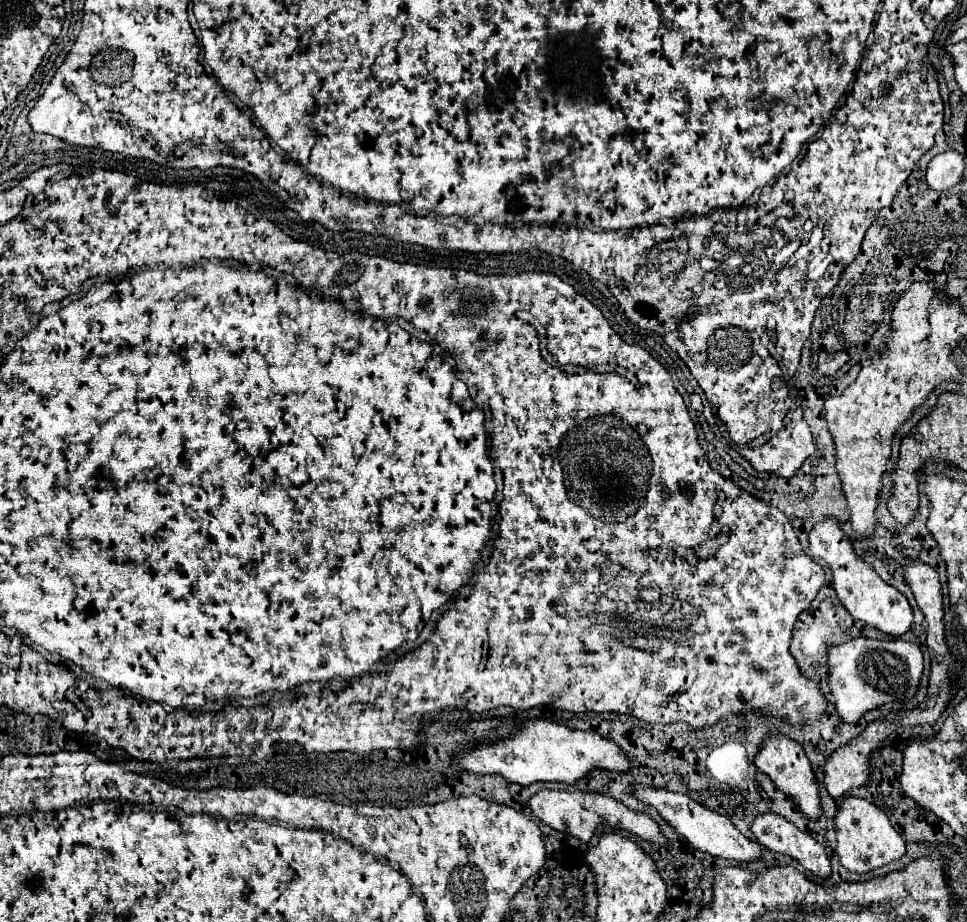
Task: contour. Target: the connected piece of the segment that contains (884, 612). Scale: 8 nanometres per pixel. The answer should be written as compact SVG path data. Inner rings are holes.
M829 518L823 524L817 524L815 530L809 532L809 544L811 544L811 554L815 558L825 560L829 564L831 574L833 574L835 594L837 594L839 602L845 606L845 610L855 620L861 620L863 624L873 626L879 632L889 634L893 638L899 638L899 636L903 636L905 632L911 630L911 626L913 626L913 612L911 612L911 606L909 606L907 598L899 590L895 590L893 586L883 582L871 570L871 566L867 566L855 554L855 550L851 546L851 540L843 534L843 530L835 522L835 518L833 520Z

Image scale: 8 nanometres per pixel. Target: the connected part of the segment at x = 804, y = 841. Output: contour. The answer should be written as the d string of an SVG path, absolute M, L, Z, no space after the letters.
M761 814L755 818L751 830L757 836L757 842L767 850L791 856L819 878L831 876L831 862L825 848L807 832L801 832L785 818L779 818L779 814Z

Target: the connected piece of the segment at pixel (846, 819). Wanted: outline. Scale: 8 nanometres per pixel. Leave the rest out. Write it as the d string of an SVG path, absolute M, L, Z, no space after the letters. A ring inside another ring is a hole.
M855 796L845 798L843 806L835 816L835 828L837 828L837 854L841 864L849 872L865 874L889 862L895 862L905 854L903 836L891 826L889 818L881 808L877 808L875 804L863 798L855 798Z

